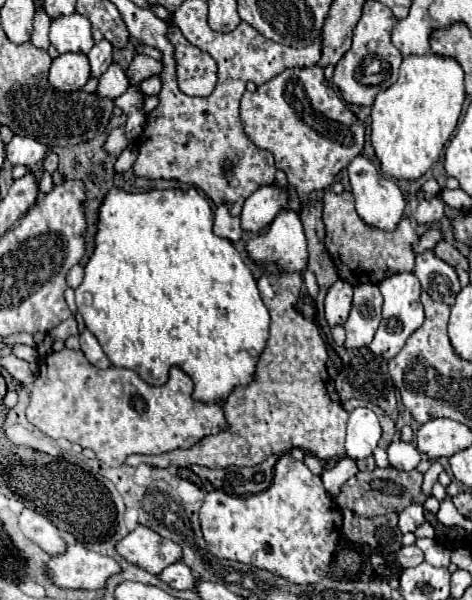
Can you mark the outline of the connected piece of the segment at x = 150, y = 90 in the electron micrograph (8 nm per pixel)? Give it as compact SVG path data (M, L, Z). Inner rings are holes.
M150 76L140 86L144 86L144 94L148 94L148 96L158 94L162 90L162 78L160 76Z

